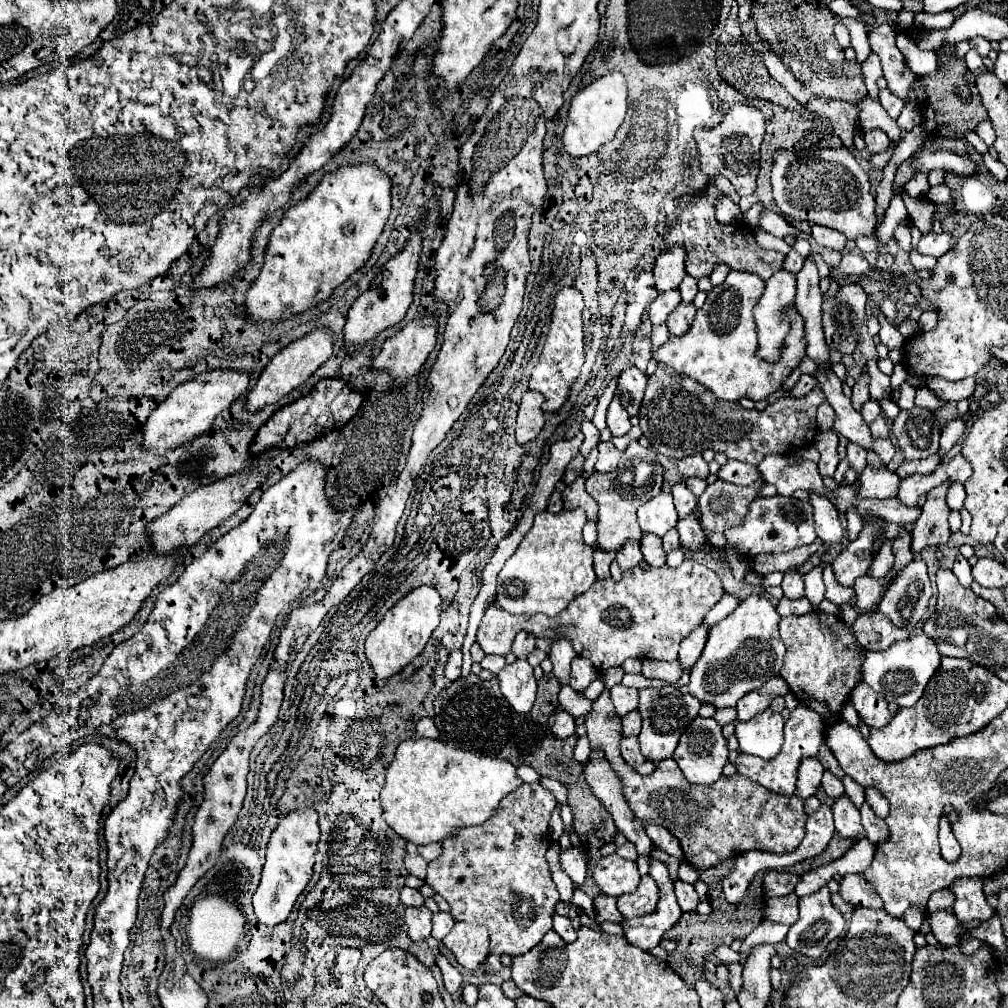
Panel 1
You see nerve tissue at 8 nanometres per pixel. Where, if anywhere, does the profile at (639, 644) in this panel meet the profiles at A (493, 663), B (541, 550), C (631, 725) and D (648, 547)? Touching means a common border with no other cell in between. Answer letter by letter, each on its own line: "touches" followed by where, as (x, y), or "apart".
A: touches (496, 654)
B: touches (544, 613)
C: apart
D: touches (656, 567)

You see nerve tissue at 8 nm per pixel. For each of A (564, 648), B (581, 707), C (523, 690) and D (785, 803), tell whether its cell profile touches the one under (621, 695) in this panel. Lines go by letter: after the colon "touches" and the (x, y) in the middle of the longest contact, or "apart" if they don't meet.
A: apart
B: apart
C: apart
D: touches (612, 705)

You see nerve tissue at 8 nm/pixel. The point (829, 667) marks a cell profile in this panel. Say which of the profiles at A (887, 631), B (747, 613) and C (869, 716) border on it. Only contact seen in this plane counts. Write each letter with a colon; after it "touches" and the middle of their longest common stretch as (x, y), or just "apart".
A: touches (857, 639)
B: touches (784, 645)
C: touches (853, 689)

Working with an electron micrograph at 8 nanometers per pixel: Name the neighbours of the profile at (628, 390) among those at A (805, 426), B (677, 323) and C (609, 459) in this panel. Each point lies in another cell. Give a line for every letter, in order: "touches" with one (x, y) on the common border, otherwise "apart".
A: touches (643, 394)
B: apart
C: apart

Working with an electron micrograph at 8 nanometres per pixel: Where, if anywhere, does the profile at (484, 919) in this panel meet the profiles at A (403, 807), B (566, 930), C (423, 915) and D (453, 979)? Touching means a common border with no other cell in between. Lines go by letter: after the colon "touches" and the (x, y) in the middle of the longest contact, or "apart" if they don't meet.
A: touches (485, 819)
B: touches (552, 921)
C: apart
D: apart

